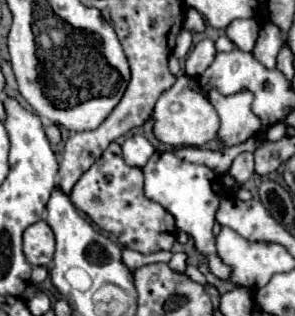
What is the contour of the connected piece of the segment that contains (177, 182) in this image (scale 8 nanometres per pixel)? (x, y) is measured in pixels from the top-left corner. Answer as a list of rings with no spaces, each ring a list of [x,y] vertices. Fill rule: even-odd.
[[[155,151],[151,159],[147,161],[147,165],[143,167],[143,175],[145,175],[145,197],[169,209],[169,213],[177,221],[177,229],[187,233],[193,239],[195,251],[207,259],[207,267],[217,279],[233,283],[231,281],[233,269],[229,269],[229,265],[225,265],[221,257],[217,257],[215,233],[213,233],[215,213],[217,213],[217,205],[221,201],[221,191],[223,191],[221,177],[213,173],[207,165],[187,163],[171,151]]]

